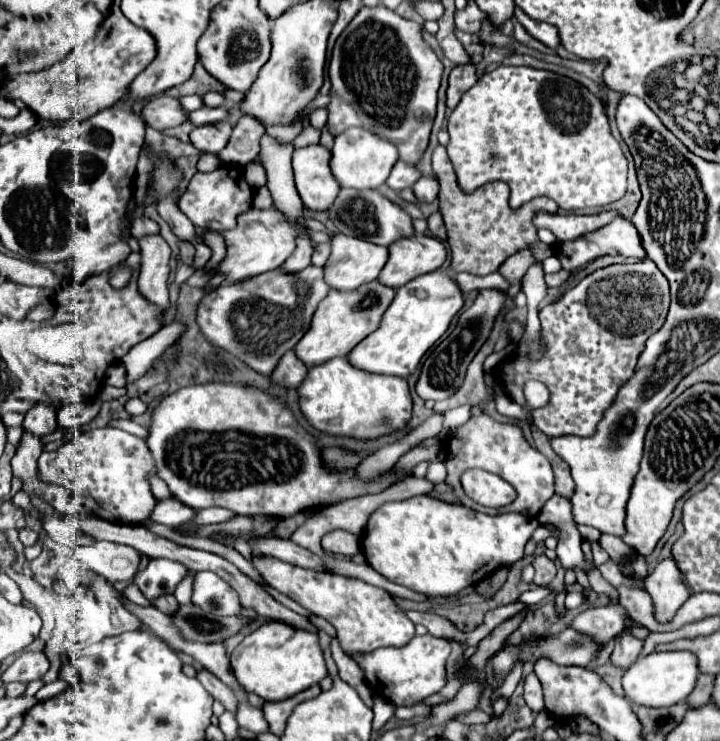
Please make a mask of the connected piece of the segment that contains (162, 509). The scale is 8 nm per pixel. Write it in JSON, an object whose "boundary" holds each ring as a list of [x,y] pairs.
{"boundary":[[[174,496],[166,500],[158,500],[158,506],[154,508],[152,520],[166,524],[166,526],[182,526],[186,522],[192,522],[196,518],[198,510],[178,502]]]}

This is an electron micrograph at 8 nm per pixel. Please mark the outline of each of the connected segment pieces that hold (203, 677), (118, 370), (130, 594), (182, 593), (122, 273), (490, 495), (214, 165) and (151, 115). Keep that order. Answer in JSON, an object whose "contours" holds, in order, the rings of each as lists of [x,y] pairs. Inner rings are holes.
{"contours":[[[[198,672],[198,680],[214,696],[214,700],[218,700],[218,702],[224,704],[224,708],[228,712],[232,712],[232,714],[238,712],[238,698],[236,698],[236,694],[224,682],[220,682],[214,674],[210,674],[210,672]]],[[[110,366],[106,370],[106,384],[122,388],[124,386],[124,366]]],[[[136,584],[126,586],[126,588],[124,588],[124,596],[126,596],[130,602],[134,602],[134,604],[150,604],[148,598],[142,594],[142,590],[140,590]]],[[[188,572],[186,578],[176,586],[174,596],[176,596],[176,600],[178,600],[180,604],[188,604],[188,602],[190,602],[190,596],[192,596],[192,584],[194,584],[194,572]]],[[[116,268],[114,274],[112,274],[112,278],[110,278],[110,284],[112,284],[114,288],[122,288],[122,286],[128,284],[128,280],[130,280],[130,270],[126,270],[126,268]]],[[[468,470],[464,474],[464,492],[472,494],[472,500],[484,506],[496,506],[498,502],[496,496],[516,496],[510,484],[484,470]],[[490,486],[500,486],[500,488],[490,488]]],[[[203,153],[200,155],[197,164],[198,172],[212,172],[221,166],[221,161],[216,158],[217,156],[211,153]]],[[[154,96],[148,98],[142,104],[142,118],[148,126],[156,128],[156,130],[166,130],[166,128],[174,128],[182,122],[186,122],[186,112],[180,108],[176,98],[170,96]]]]}

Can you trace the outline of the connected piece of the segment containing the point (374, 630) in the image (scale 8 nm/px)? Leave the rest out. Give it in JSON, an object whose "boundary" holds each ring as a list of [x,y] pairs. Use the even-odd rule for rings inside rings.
{"boundary":[[[254,556],[252,564],[258,568],[258,572],[272,588],[290,596],[308,612],[326,618],[336,628],[340,648],[348,656],[368,654],[382,646],[400,648],[414,638],[412,620],[382,588],[366,584],[360,578],[350,578],[324,570],[306,570],[302,566],[294,566],[270,556]]]}

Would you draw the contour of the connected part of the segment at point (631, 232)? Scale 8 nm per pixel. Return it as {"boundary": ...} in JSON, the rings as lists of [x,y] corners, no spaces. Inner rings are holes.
{"boundary":[[[616,218],[614,222],[610,222],[610,226],[602,226],[602,230],[586,234],[586,238],[556,242],[556,256],[568,272],[606,254],[620,254],[638,260],[646,256],[640,244],[640,236],[628,220]]]}

